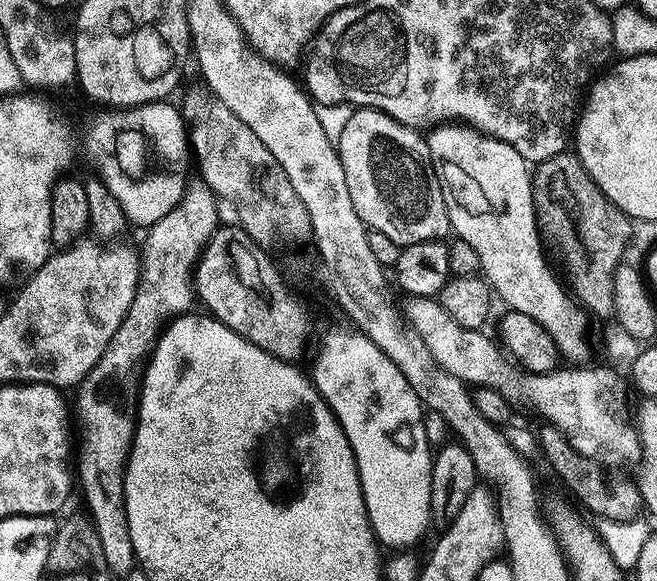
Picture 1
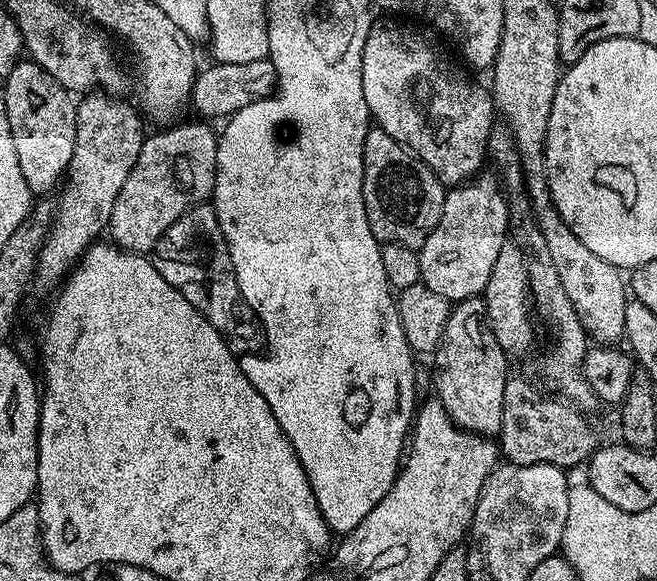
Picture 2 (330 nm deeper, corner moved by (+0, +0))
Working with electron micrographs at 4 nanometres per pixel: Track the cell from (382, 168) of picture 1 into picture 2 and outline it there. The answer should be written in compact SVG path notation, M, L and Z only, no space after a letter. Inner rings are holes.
M369 127L364 147L364 205L370 230L377 240L419 250L438 226L445 185L431 170L380 127Z

